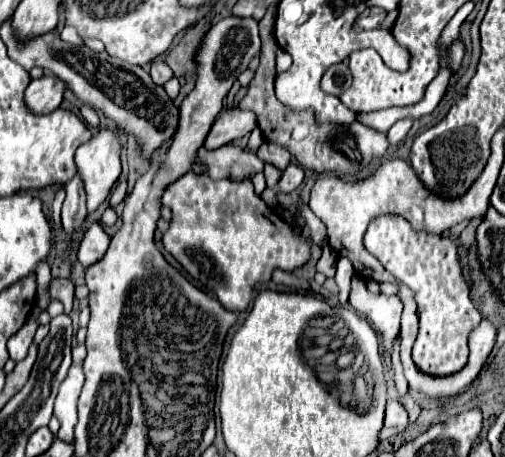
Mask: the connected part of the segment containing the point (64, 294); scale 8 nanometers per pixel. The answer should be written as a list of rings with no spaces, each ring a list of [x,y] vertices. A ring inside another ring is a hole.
[[[53,277],[51,283],[49,283],[49,291],[57,291],[57,297],[65,305],[65,313],[69,313],[72,310],[75,287],[73,287],[73,283],[69,279]]]

